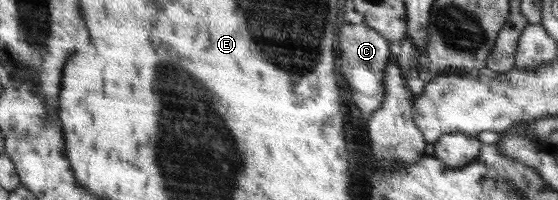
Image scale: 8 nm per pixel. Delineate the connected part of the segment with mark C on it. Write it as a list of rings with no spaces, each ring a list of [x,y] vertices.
[[[364,22],[360,24],[346,23],[340,28],[340,47],[338,48],[342,73],[352,90],[352,98],[365,116],[380,109],[386,93],[386,73],[390,45],[388,39],[380,35]]]

